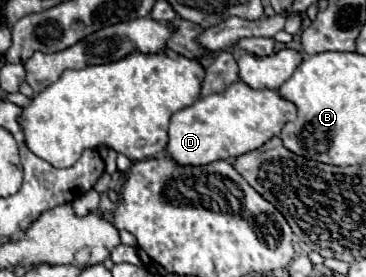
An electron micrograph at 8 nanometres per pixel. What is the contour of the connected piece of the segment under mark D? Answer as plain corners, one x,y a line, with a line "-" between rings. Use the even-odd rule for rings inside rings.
233,82
223,92
199,98
189,108
173,114
167,152
179,166
205,166
215,160
235,160
277,136
287,122
295,120
295,116
295,106
283,100
277,92
253,90
247,84

